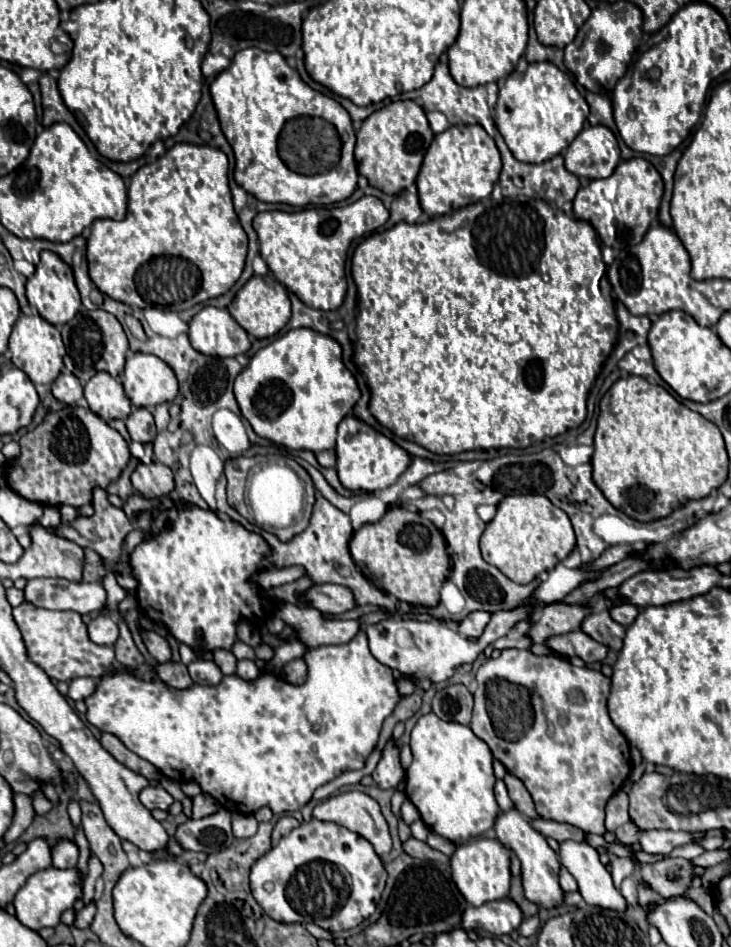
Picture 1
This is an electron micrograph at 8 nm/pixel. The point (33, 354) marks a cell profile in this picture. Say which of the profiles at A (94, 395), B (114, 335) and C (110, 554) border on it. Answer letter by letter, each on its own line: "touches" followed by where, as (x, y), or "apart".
A: apart
B: touches (64, 346)
C: apart

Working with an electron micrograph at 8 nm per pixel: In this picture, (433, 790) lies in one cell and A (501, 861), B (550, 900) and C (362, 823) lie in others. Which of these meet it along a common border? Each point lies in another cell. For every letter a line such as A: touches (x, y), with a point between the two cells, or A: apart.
A: touches (472, 840)
B: touches (494, 821)
C: apart

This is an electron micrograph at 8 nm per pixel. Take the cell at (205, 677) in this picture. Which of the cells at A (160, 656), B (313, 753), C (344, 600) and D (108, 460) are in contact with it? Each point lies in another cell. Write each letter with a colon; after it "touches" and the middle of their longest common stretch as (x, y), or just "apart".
A: apart
B: touches (208, 685)
C: apart
D: apart

